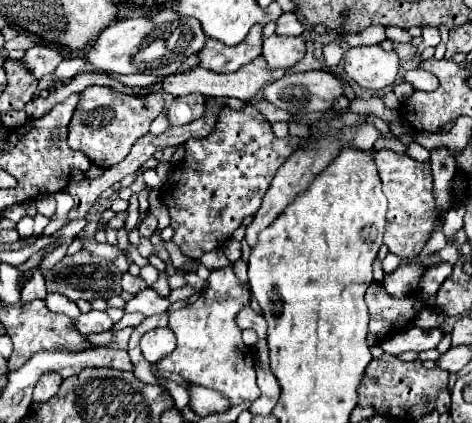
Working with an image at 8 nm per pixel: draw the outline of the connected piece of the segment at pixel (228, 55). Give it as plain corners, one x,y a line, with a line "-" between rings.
256,24
252,32
238,44
226,46
220,40
208,38
208,44
200,50
200,66
212,72
236,72
244,64
252,62
262,54
262,26

